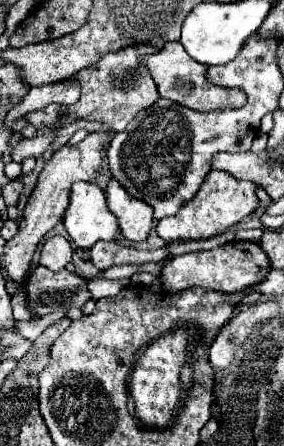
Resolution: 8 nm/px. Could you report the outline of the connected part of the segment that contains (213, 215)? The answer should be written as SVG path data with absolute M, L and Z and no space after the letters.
M212 169L206 177L194 199L190 199L174 217L166 217L158 223L156 231L164 241L176 241L176 239L208 239L214 235L224 233L228 227L236 225L250 213L254 213L258 207L256 187L254 183L240 181L234 175L226 171Z

